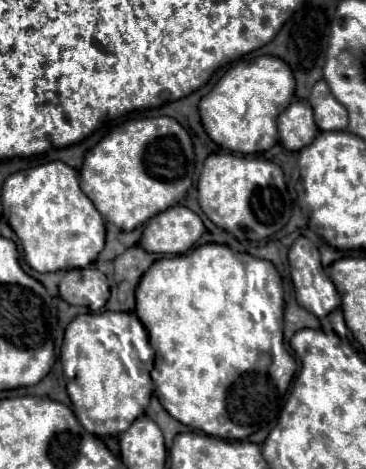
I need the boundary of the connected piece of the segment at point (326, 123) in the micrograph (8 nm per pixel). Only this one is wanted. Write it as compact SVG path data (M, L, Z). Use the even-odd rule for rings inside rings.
M324 80L314 84L308 102L314 110L314 120L320 130L346 130L348 112L342 104L338 104Z

